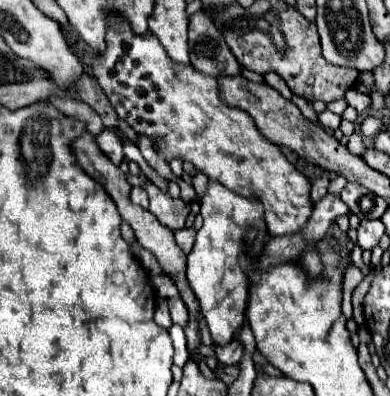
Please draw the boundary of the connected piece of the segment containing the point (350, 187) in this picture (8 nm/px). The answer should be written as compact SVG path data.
M346 184L344 186L344 190L340 192L340 198L344 200L344 204L350 208L350 212L352 214L356 214L358 218L366 218L364 214L362 214L362 210L360 210L360 198L362 196L366 196L366 194L370 194L370 190L366 190L364 186L360 186L360 184Z

